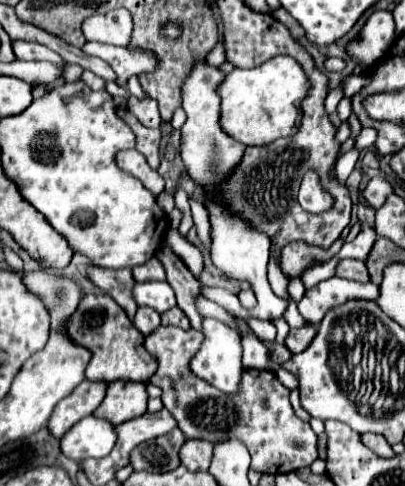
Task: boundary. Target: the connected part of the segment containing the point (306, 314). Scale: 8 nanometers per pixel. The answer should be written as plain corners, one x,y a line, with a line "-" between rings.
332,277
308,289
298,303
298,311
310,323
320,323
320,319
332,305
338,305
346,299
378,299
378,296
379,286
374,283
356,283

